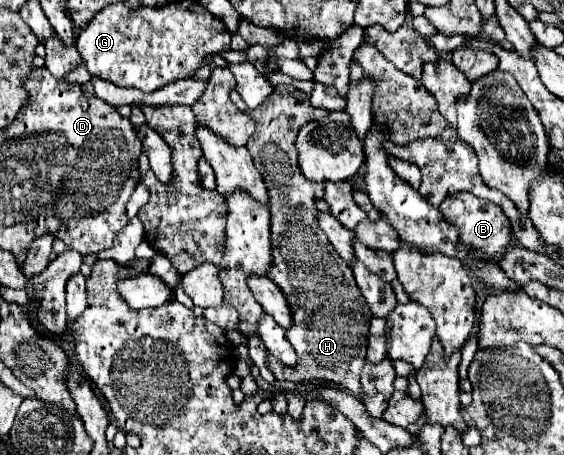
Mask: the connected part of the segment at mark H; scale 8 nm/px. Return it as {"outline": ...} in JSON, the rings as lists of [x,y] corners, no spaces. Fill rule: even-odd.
{"outline":[[[291,85],[275,87],[273,93],[255,109],[249,109],[237,91],[231,91],[231,101],[257,121],[255,133],[247,141],[247,149],[269,187],[273,243],[273,267],[269,271],[269,279],[281,287],[293,309],[293,327],[287,331],[287,339],[299,355],[297,365],[287,367],[271,355],[267,355],[267,365],[279,381],[291,379],[293,383],[301,383],[325,379],[353,395],[359,395],[359,375],[365,363],[367,333],[373,315],[355,285],[351,267],[337,255],[327,241],[327,235],[317,225],[313,199],[323,197],[323,183],[303,179],[293,145],[299,125],[323,117],[323,111],[313,109],[309,95]]]}

